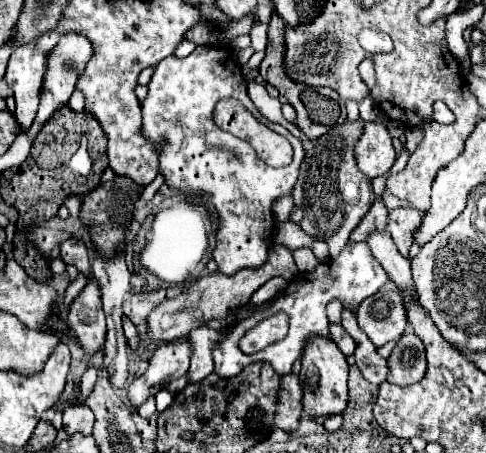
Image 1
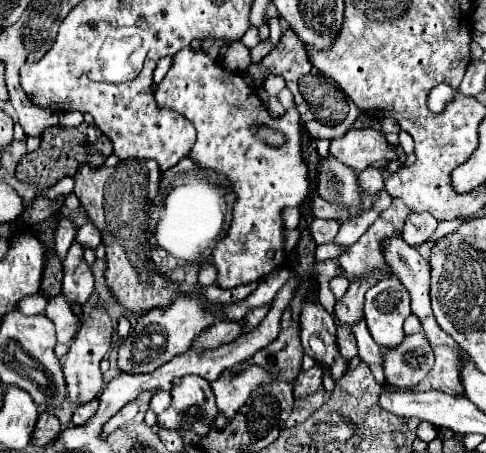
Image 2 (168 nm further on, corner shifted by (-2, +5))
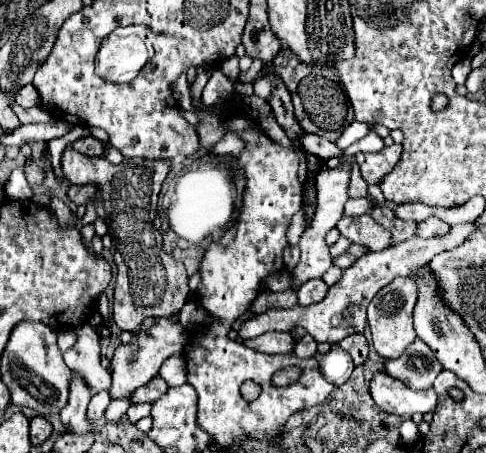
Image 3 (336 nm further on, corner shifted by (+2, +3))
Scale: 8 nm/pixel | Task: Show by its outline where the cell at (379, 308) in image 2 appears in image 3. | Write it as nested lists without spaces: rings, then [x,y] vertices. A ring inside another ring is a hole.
[[[410,277],[394,279],[390,285],[382,287],[382,291],[368,305],[368,325],[372,331],[372,345],[378,355],[384,359],[396,359],[402,351],[416,339],[416,331],[412,327],[412,311],[418,299],[416,281]]]

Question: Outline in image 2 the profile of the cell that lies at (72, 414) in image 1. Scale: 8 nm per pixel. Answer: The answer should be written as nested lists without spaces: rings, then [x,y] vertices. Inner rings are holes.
[[[94,399],[94,401],[90,401],[90,403],[86,403],[86,405],[80,405],[76,411],[74,411],[74,417],[72,417],[72,421],[74,421],[74,425],[84,425],[96,411],[98,411],[98,399]]]

